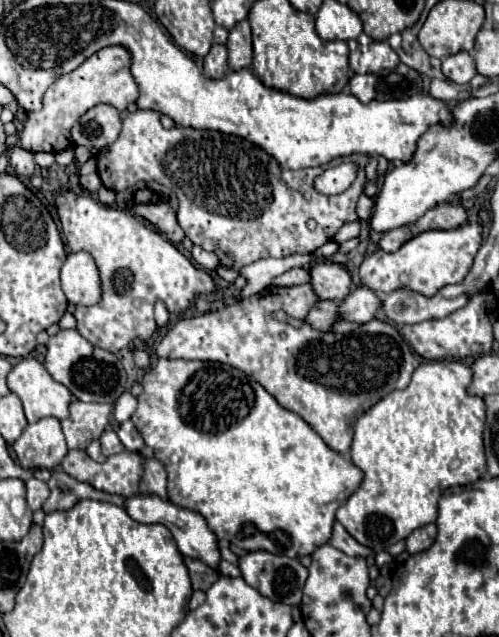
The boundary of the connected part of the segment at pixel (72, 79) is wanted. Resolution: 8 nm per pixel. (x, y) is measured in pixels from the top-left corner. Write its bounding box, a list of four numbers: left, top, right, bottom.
[20,47,138,153]

